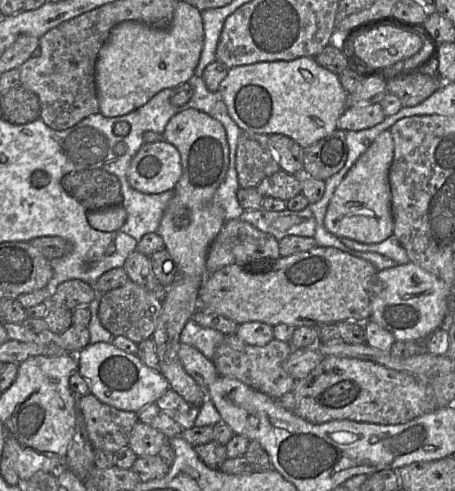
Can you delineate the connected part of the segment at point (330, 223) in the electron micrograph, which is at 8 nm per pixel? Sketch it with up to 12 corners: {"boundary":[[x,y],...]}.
{"boundary":[[385,130],[336,188],[331,234],[365,244],[393,234],[392,134]]}

